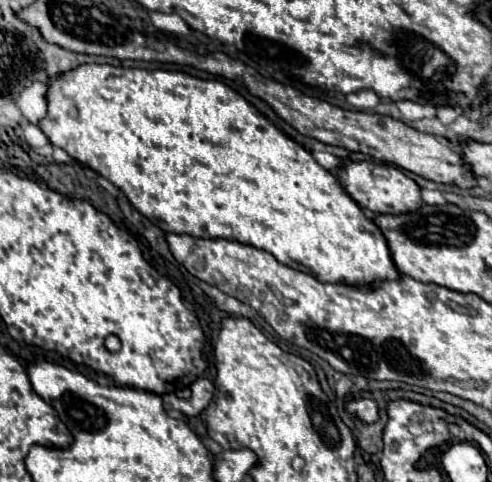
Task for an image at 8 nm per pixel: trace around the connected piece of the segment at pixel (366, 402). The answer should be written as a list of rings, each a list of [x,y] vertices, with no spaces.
[[[352,399],[346,403],[346,409],[362,423],[374,423],[378,419],[378,405],[372,399]]]

